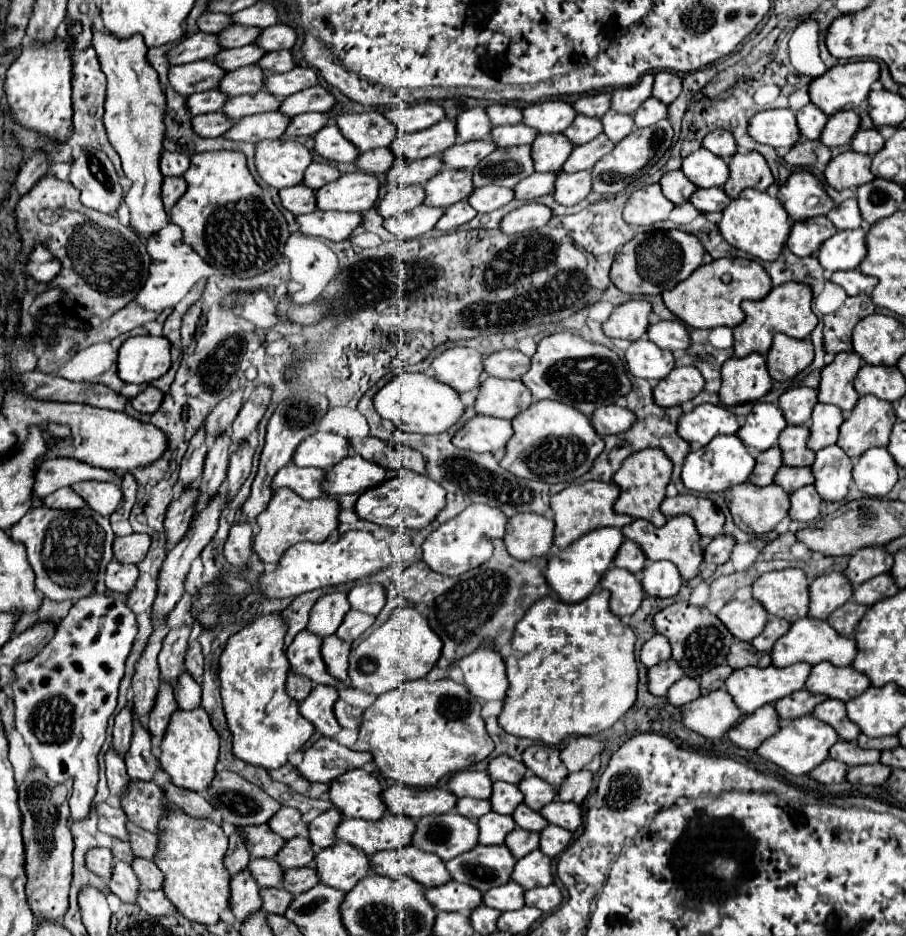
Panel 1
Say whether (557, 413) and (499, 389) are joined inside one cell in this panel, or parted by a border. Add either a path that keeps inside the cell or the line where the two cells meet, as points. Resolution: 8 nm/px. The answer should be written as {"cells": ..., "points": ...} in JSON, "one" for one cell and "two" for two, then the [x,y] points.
{"cells":"two","points":[[511,421],[513,418],[518,417],[519,414],[522,414],[525,410],[527,410],[527,408],[530,408],[531,404],[533,404],[534,401]]}

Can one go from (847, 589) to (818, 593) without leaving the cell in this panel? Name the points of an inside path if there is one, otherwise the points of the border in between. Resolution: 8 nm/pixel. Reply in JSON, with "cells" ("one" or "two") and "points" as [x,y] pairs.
{"cells":"one","points":[[821,596]]}

